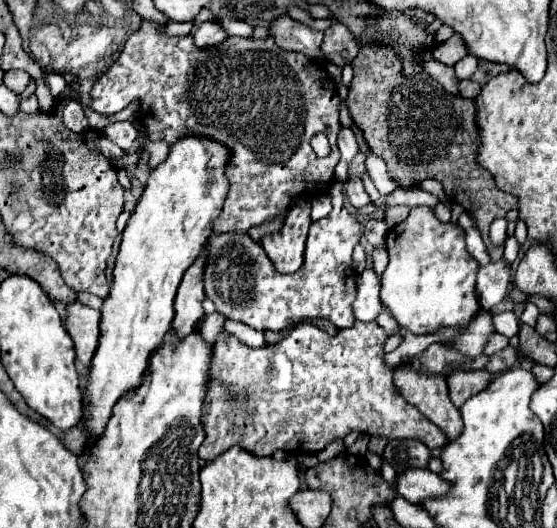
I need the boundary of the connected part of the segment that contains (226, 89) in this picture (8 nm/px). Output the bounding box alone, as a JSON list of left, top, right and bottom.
[89,20,341,232]

